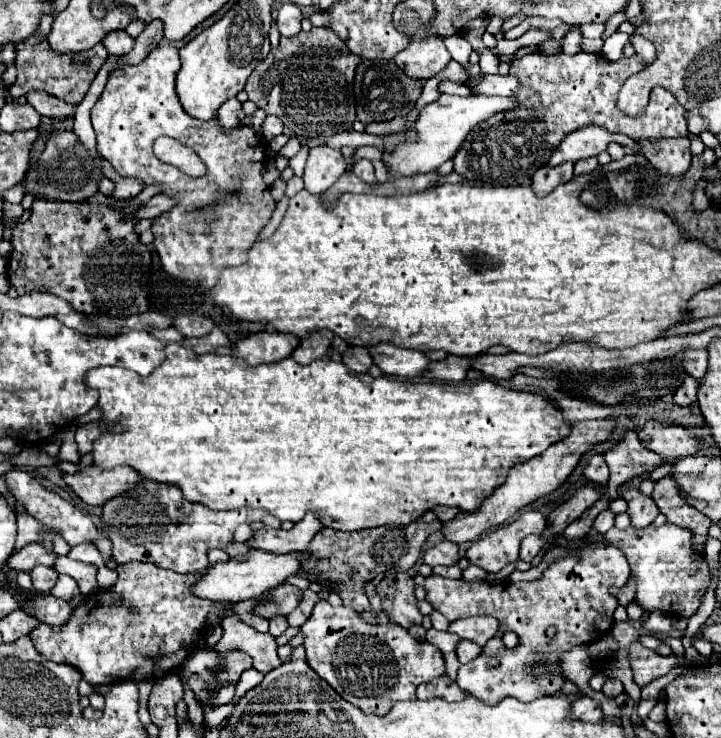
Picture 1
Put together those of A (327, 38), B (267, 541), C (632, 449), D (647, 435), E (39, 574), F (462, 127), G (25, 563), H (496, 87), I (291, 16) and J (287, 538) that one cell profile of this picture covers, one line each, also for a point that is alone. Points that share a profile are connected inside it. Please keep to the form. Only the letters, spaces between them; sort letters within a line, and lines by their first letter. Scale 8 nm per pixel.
A
B J
C
D
E
F
G
H
I

